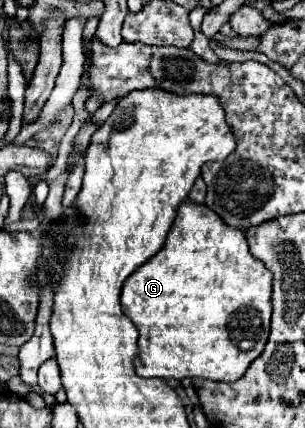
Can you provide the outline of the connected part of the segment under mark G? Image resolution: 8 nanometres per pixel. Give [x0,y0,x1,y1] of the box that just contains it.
[122,202,272,382]

